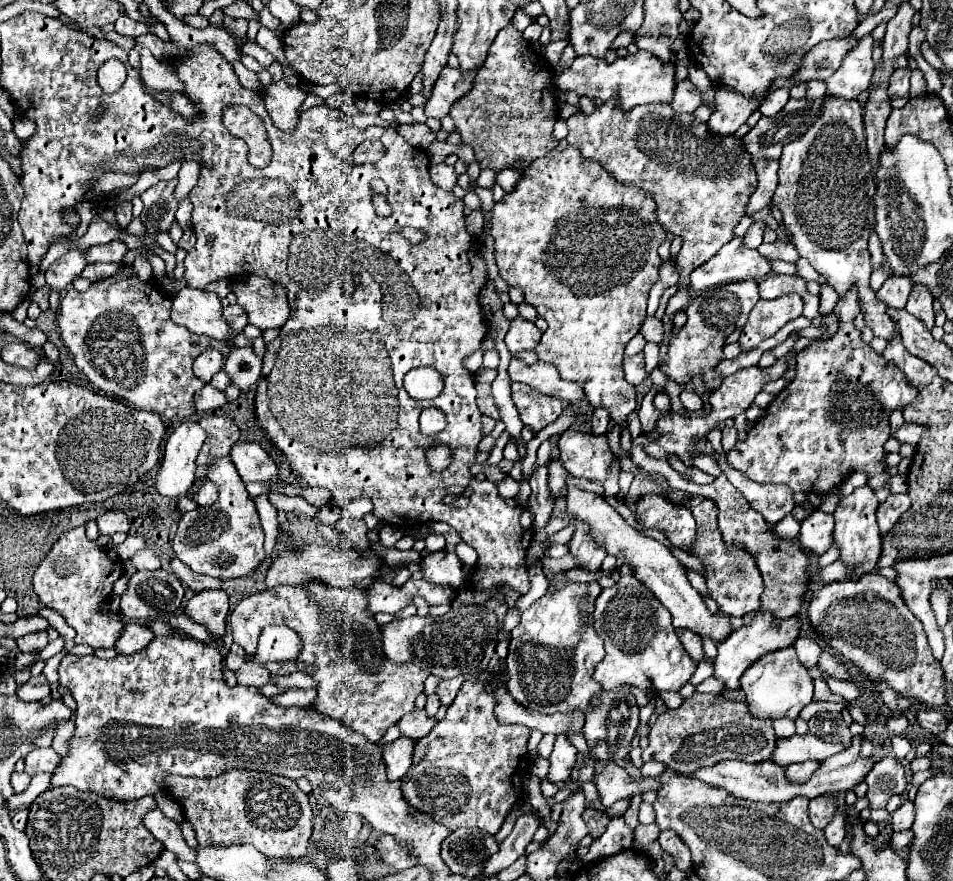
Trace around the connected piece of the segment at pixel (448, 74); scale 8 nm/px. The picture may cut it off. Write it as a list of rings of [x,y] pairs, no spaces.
[[[444,67],[440,79],[436,81],[434,89],[432,89],[432,97],[428,99],[424,111],[428,117],[434,119],[442,119],[448,115],[450,107],[468,93],[468,87],[472,87],[472,81],[476,77],[474,73],[460,73],[460,69],[450,69]]]

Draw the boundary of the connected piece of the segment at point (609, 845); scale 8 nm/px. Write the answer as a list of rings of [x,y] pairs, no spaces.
[[[614,817],[610,823],[608,823],[608,829],[606,833],[594,841],[590,845],[590,851],[582,857],[584,863],[592,863],[592,861],[598,861],[602,857],[608,857],[608,855],[614,855],[618,851],[626,851],[632,847],[632,829],[626,827],[624,819],[622,817]]]

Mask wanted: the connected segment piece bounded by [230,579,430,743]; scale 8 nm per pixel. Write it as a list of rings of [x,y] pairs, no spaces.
[[[310,581],[298,587],[292,585],[276,585],[270,591],[250,595],[242,599],[236,609],[230,615],[232,623],[232,635],[238,645],[242,645],[246,651],[254,651],[258,645],[262,629],[266,625],[286,625],[298,633],[302,639],[302,651],[296,659],[296,663],[310,665],[310,677],[316,681],[316,701],[308,709],[314,707],[316,713],[336,719],[350,727],[352,731],[358,731],[370,743],[378,743],[388,727],[398,723],[402,715],[414,711],[414,701],[424,689],[424,681],[430,675],[428,671],[412,665],[412,663],[390,663],[382,651],[382,633],[380,627],[374,619],[374,613],[368,611],[368,601],[366,601],[366,591],[364,589],[338,589],[338,587],[328,587],[322,581]]]

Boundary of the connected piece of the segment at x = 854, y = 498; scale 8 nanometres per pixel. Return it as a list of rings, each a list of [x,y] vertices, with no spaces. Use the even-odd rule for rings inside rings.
[[[858,487],[854,489],[852,495],[842,497],[838,501],[838,507],[834,511],[834,519],[836,519],[836,529],[834,529],[834,543],[840,545],[840,561],[844,561],[846,565],[850,565],[854,569],[854,579],[862,577],[864,573],[872,571],[876,567],[876,561],[880,557],[882,551],[882,537],[878,531],[878,523],[876,523],[876,507],[878,499],[874,495],[874,491],[870,491],[870,487]]]

